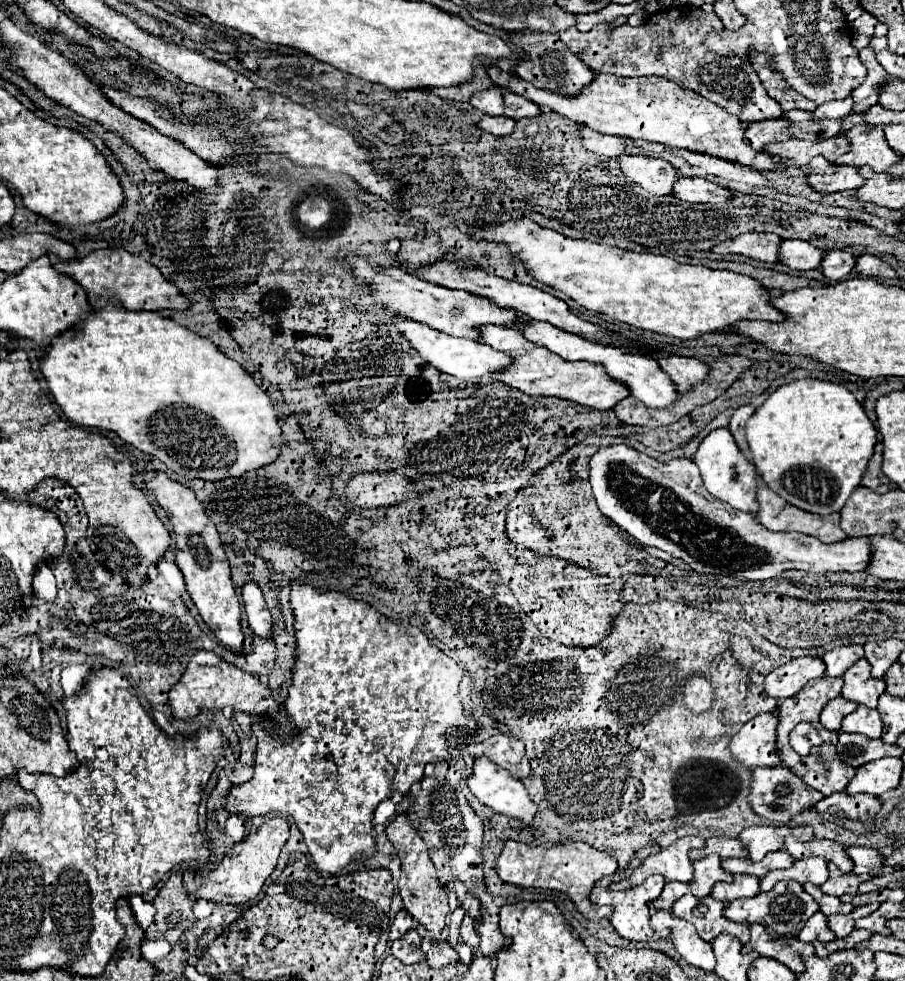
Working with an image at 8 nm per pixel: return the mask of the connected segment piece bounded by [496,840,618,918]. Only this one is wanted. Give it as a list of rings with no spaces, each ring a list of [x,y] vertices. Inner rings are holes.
[[[506,842],[500,856],[496,858],[496,870],[500,880],[522,886],[522,888],[544,888],[544,890],[558,890],[564,892],[576,908],[586,918],[596,918],[598,906],[588,900],[592,886],[606,874],[614,874],[618,864],[606,852],[600,852],[584,842],[568,842],[568,844],[542,844],[542,846],[528,846],[524,842]]]

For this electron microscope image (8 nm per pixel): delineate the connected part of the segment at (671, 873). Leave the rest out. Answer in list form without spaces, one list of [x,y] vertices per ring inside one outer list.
[[[686,836],[674,842],[670,848],[646,858],[630,876],[630,884],[638,886],[652,874],[662,874],[666,882],[690,882],[692,880],[692,862],[688,850],[704,848],[704,840],[696,836]]]

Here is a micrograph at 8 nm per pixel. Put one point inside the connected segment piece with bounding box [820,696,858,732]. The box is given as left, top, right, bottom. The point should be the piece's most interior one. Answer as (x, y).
(832, 715)

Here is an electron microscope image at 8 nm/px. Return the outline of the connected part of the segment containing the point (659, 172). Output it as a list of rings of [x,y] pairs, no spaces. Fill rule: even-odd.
[[[620,156],[622,172],[640,184],[644,190],[652,194],[672,194],[676,180],[680,178],[678,170],[666,162],[664,158],[650,158],[650,156]]]

